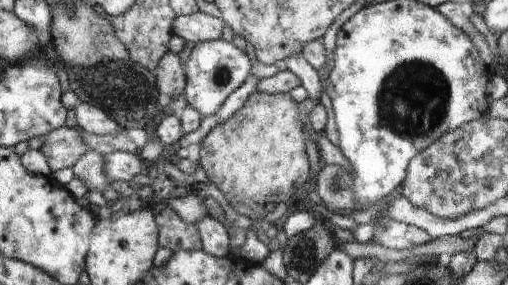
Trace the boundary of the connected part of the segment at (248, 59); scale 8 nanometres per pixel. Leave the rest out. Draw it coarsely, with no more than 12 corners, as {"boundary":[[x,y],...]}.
{"boundary":[[198,42],[185,68],[188,105],[211,116],[249,80],[254,57]]}

